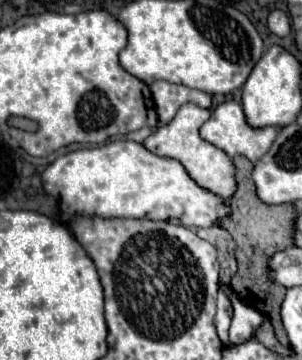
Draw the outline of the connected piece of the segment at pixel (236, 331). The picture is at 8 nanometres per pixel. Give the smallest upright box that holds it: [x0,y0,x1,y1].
[221,284,269,344]

